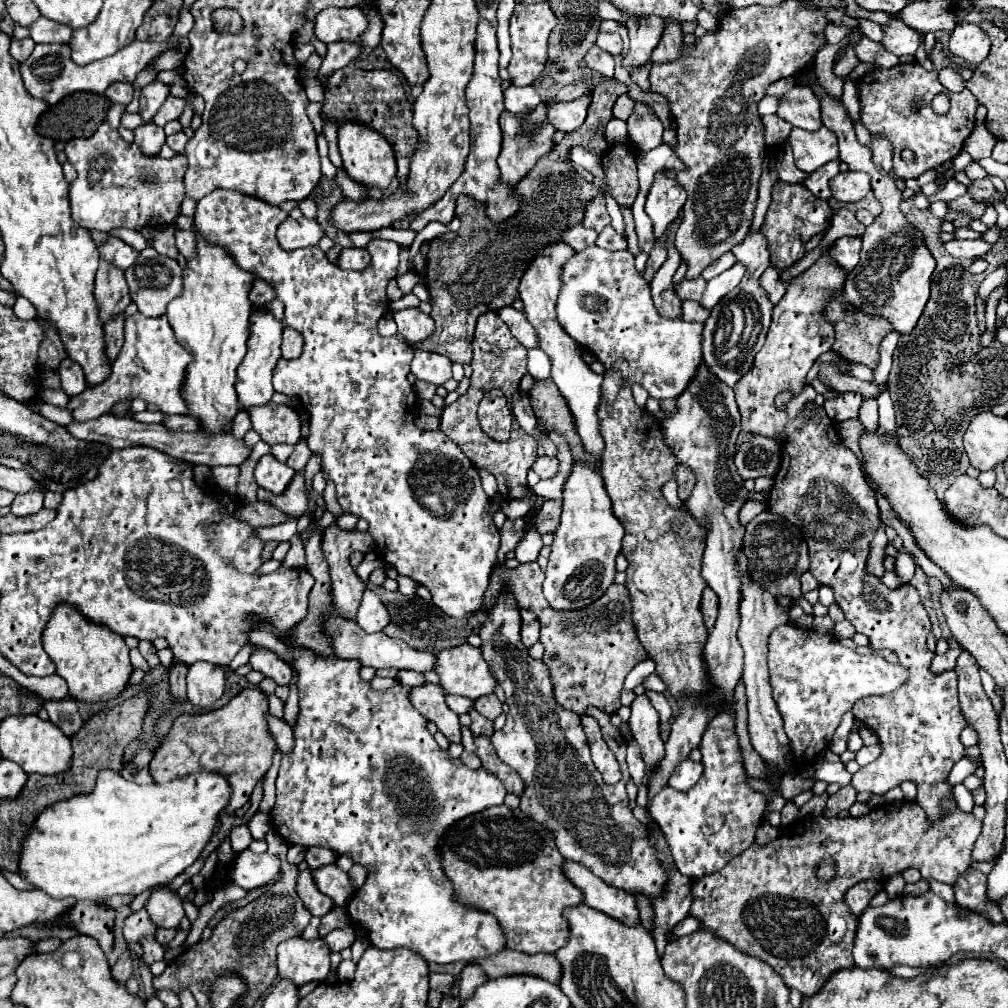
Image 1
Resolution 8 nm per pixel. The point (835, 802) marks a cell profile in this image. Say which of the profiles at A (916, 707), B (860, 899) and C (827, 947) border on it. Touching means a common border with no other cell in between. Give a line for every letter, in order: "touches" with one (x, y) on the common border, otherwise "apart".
A: touches (853, 788)
B: apart
C: touches (829, 816)

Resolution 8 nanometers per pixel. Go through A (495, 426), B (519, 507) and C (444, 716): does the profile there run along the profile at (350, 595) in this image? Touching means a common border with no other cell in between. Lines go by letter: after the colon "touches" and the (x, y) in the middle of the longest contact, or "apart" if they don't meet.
A: apart
B: apart
C: apart

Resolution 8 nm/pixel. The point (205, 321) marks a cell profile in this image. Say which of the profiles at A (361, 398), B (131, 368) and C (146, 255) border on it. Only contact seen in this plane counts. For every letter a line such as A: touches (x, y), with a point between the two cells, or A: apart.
A: touches (228, 253)
B: touches (186, 366)
C: touches (179, 295)

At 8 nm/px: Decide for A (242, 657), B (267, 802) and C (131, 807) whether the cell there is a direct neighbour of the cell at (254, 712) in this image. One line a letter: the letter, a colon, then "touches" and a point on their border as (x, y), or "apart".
A: apart
B: touches (271, 761)
C: touches (199, 771)

